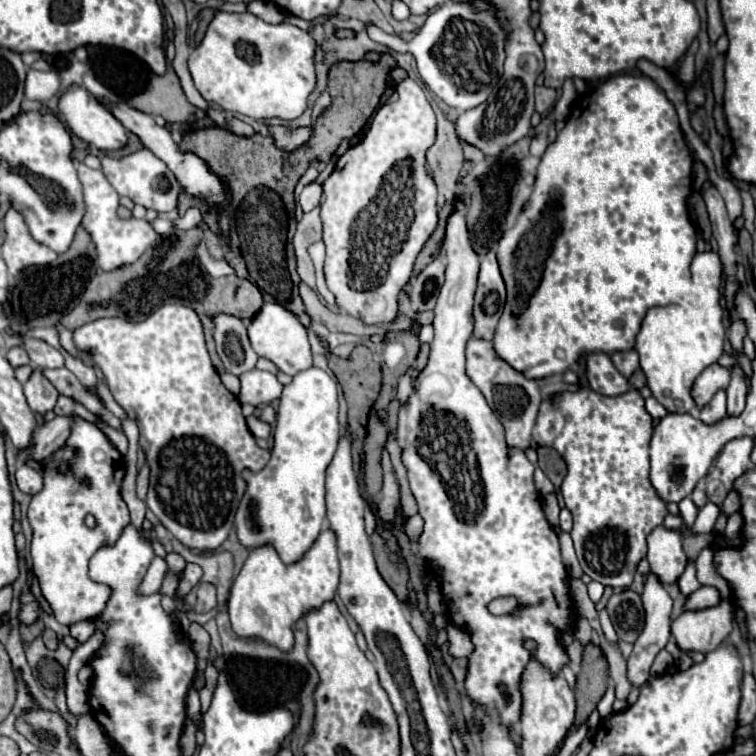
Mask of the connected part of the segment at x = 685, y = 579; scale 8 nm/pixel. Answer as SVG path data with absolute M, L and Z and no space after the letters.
M692 562L686 566L686 572L680 576L678 586L680 586L680 590L682 590L684 596L688 596L688 594L692 594L694 590L700 588L700 584L696 580L696 572L694 572L694 564Z

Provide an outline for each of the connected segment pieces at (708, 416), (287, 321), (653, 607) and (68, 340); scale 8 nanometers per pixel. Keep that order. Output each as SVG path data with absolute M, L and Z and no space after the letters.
M718 390L712 400L700 410L698 418L706 424L714 424L726 416L726 390Z
M266 302L258 310L258 314L252 318L252 322L248 326L248 338L250 338L254 352L258 356L274 362L278 366L278 370L284 374L296 376L298 372L312 366L312 354L310 354L306 328L302 328L302 324L298 324L298 320L294 320L294 314L286 312L286 308L282 308L280 304Z
M648 574L648 580L646 580L644 592L642 592L642 604L644 604L644 612L646 612L646 624L644 624L642 634L634 642L634 650L632 650L630 658L628 658L628 680L636 688L640 688L642 684L646 684L646 680L650 678L650 668L652 668L652 662L654 662L656 654L660 650L664 650L664 646L666 646L666 642L670 638L672 598L668 596L666 588L658 582L658 578L654 574Z
M56 324L56 328L60 330L60 344L62 344L70 354L76 354L78 350L76 350L76 346L74 346L74 342L72 342L72 332L66 330L66 328L62 328L60 324Z

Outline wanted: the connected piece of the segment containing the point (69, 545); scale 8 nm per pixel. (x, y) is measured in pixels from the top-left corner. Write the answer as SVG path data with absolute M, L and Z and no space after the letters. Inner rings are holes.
M70 414L70 418L72 418L70 436L64 448L54 452L54 464L70 464L70 476L62 476L62 474L44 476L44 488L32 496L32 502L28 506L28 520L34 530L34 538L32 538L34 572L40 580L42 596L52 606L54 618L66 626L72 626L82 620L96 620L106 608L112 596L112 588L106 584L94 582L88 576L88 560L94 556L94 552L98 552L98 548L114 546L116 540L122 536L122 530L130 524L130 512L120 492L122 480L126 474L122 454L112 446L112 442L106 438L106 434L98 428L96 422L88 422L76 414ZM86 514L92 514L96 518L94 530L86 528L84 524Z

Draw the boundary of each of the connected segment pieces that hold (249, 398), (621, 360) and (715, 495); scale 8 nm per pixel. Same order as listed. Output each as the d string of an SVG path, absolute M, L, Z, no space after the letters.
M254 368L254 372L242 374L240 382L242 382L242 386L240 386L238 400L242 404L252 404L254 408L266 406L272 400L280 398L282 388L284 388L280 384L280 380L276 378L276 374L262 372L262 370L256 370L256 368Z
M636 350L614 352L610 358L612 358L616 370L618 370L624 378L630 378L630 374L638 368L638 352L636 352Z
M752 438L730 440L718 458L714 460L710 472L706 474L706 496L714 504L722 504L726 494L732 490L732 482L750 468L750 448L754 448Z

